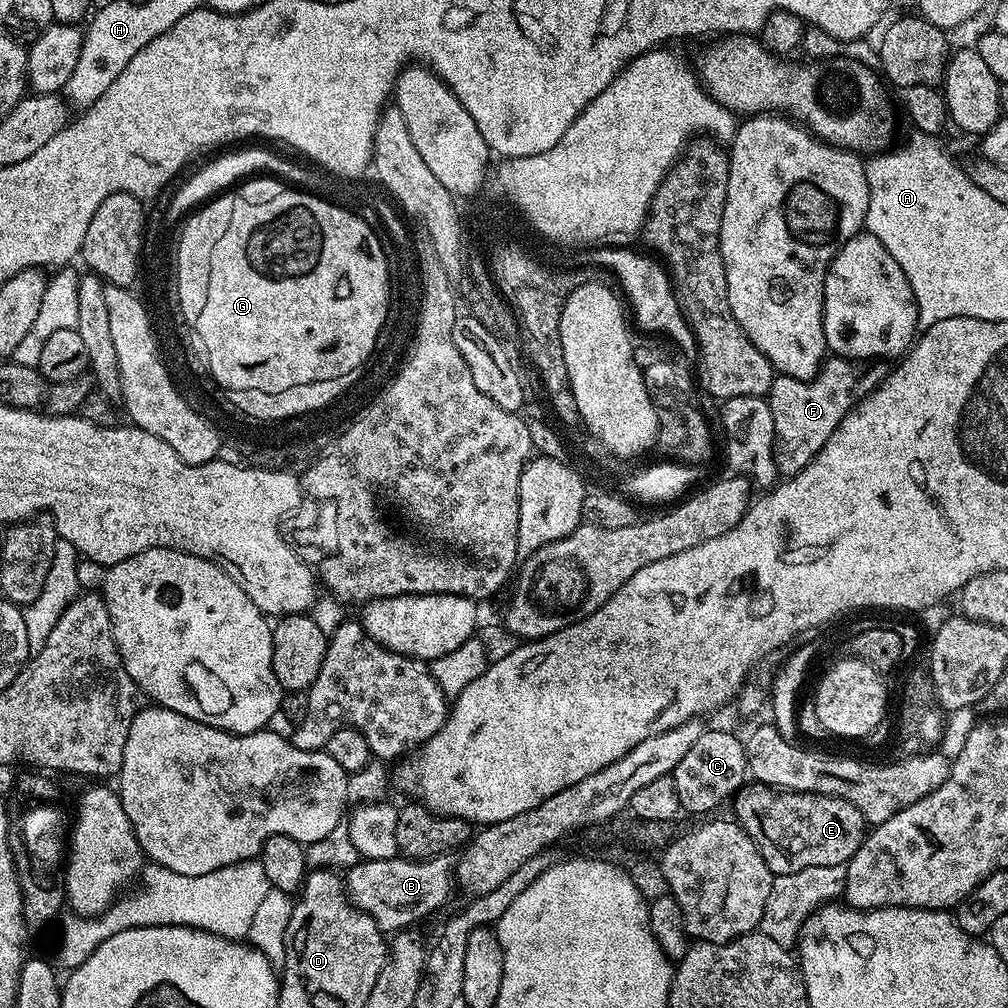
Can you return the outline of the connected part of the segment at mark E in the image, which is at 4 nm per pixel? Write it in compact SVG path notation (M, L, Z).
M749 783L734 797L734 819L758 846L773 876L798 874L810 866L847 865L866 835L863 814L850 802L817 792L786 792Z

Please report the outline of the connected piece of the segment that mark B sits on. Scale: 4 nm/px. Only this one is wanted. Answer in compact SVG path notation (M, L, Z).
M399 854L381 860L361 859L360 863L347 869L343 881L348 901L354 906L358 906L358 910L368 912L381 932L395 934L416 926L419 920L426 919L431 912L442 907L451 898L452 884L454 888L454 860L448 854L431 856L429 860L409 860Z

